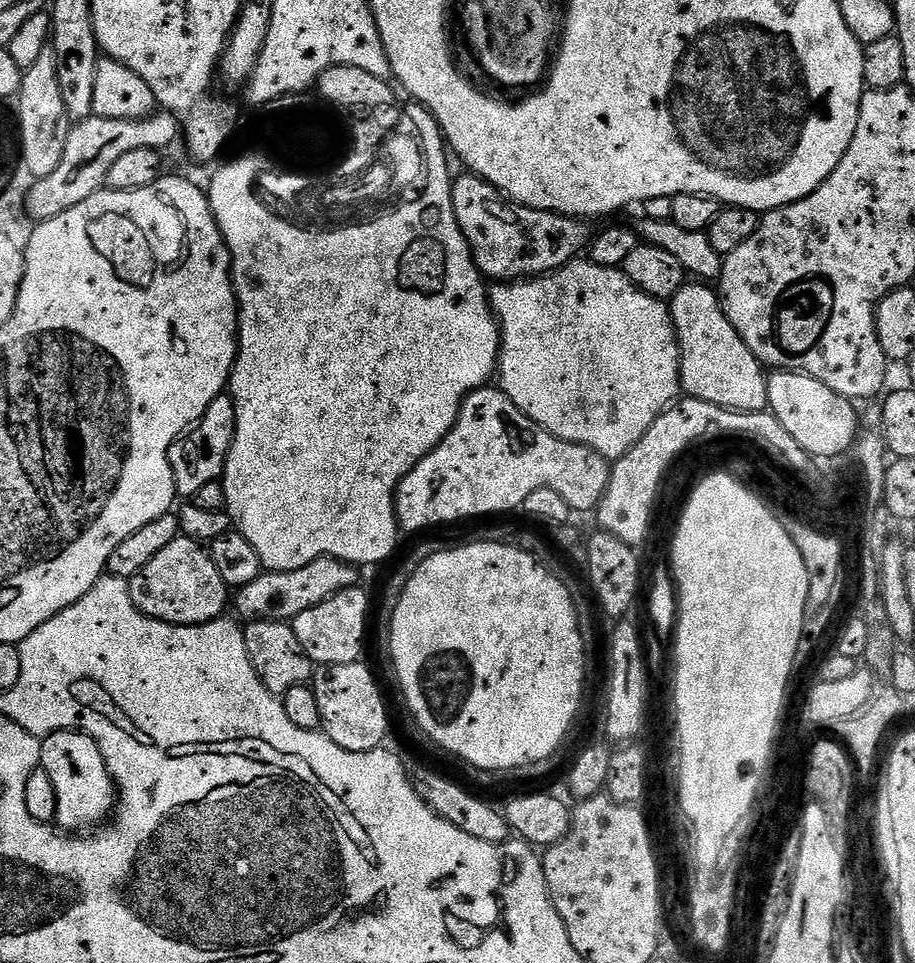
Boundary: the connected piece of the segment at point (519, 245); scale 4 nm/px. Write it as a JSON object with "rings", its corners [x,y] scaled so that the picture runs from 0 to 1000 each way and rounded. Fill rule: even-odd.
{"rings":[[[499,182],[494,189],[496,226],[501,226],[501,235],[514,255],[525,286],[534,292],[558,293],[596,287],[639,261],[645,249],[644,234],[639,229],[556,210],[526,183],[506,182]]]}

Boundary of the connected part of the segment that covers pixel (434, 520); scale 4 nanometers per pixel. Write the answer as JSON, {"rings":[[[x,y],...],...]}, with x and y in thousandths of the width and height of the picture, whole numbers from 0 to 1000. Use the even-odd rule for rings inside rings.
{"rings":[[[530,401],[518,405],[508,413],[501,434],[487,451],[487,455],[483,455],[479,464],[470,471],[466,471],[461,476],[461,480],[457,480],[457,484],[452,484],[452,488],[448,488],[448,492],[444,492],[442,499],[433,507],[433,541],[437,544],[438,553],[446,555],[446,552],[459,552],[462,548],[472,548],[475,544],[494,544],[497,540],[511,540],[515,536],[538,536],[541,532],[560,532],[563,528],[567,529],[575,521],[575,517],[579,517],[579,513],[584,513],[584,509],[605,509],[605,513],[614,513],[614,517],[619,517],[626,533],[646,533],[655,523],[656,518],[660,516],[666,489],[666,479],[655,474],[649,467],[627,459],[619,459],[614,455],[601,451],[592,442],[585,440],[578,432],[570,430],[570,426],[566,426],[566,422],[562,422],[562,417],[557,417],[557,413],[553,408],[548,407],[545,402]]]}

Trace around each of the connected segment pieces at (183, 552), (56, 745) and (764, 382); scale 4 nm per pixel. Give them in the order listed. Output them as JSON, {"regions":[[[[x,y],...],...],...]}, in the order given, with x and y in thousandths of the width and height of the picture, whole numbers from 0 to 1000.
{"regions":[[[[196,557],[181,571],[168,575],[164,584],[148,598],[144,603],[144,624],[156,640],[176,644],[183,648],[195,650],[216,650],[228,648],[232,644],[239,644],[246,639],[245,630],[251,627],[251,612],[247,604],[243,604],[243,596],[238,596],[238,588],[234,588],[231,572],[224,566],[217,565],[202,557]]],[[[69,758],[49,764],[42,777],[42,793],[50,800],[50,804],[55,804],[55,812],[59,812],[59,825],[63,827],[60,855],[71,865],[87,866],[91,865],[87,864],[91,860],[99,861],[102,858],[113,857],[119,850],[128,834],[129,823],[122,806],[118,803],[116,791],[111,787],[111,779],[107,779],[107,775],[95,761]]],[[[750,293],[732,313],[734,333],[739,340],[739,350],[743,356],[743,401],[752,411],[767,417],[780,417],[780,422],[797,424],[803,428],[833,428],[839,424],[839,390],[836,379],[811,355],[807,343],[798,339],[798,330],[787,317],[787,308],[781,298],[769,293]]]]}

